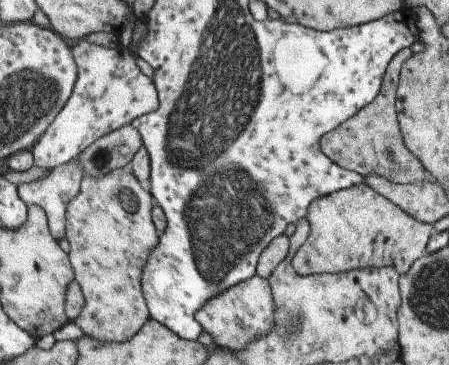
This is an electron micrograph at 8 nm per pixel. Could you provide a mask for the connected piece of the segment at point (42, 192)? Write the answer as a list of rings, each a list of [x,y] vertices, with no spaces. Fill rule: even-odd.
[[[74,159],[52,168],[39,180],[18,186],[22,201],[44,209],[50,233],[58,243],[65,237],[67,205],[79,194],[83,177],[81,167]]]

